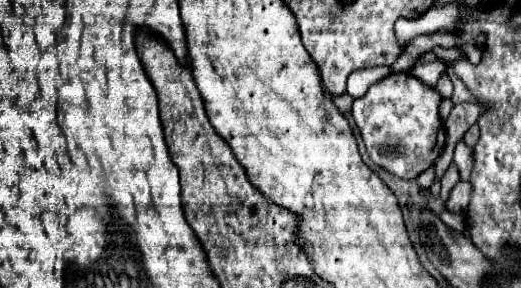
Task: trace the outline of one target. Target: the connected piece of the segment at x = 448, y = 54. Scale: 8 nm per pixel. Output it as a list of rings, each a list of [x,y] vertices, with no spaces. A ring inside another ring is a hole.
[[[435,47],[432,52],[435,53],[440,59],[443,59],[449,63],[452,63],[461,57],[467,57],[466,54],[460,53],[454,48],[445,49],[442,47]]]

